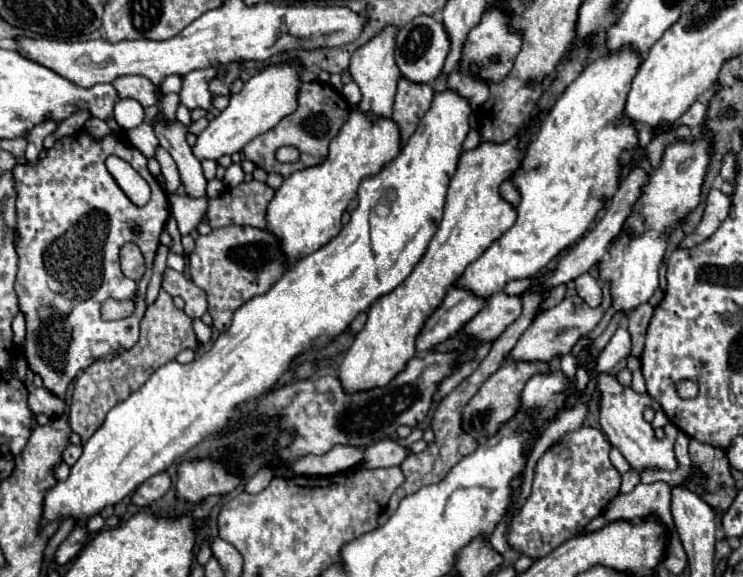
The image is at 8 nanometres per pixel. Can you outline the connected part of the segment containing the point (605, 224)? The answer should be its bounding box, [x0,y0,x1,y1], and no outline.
[539,168,647,288]

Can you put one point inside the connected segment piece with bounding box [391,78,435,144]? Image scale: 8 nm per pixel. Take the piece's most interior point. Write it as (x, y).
(413, 99)

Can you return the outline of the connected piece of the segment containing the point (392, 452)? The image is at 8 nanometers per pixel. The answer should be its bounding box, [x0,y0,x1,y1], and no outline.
[363,438,411,468]

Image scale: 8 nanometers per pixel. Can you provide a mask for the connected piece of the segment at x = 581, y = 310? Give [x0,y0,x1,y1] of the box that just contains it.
[509,283,611,362]

